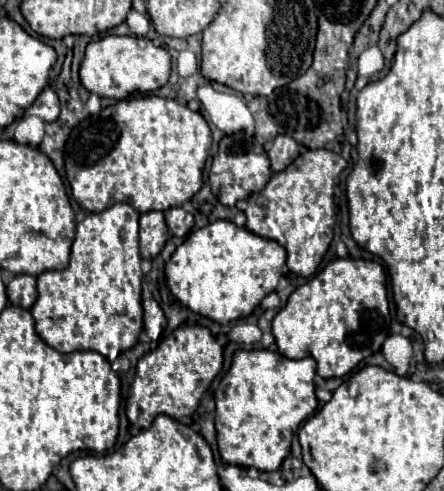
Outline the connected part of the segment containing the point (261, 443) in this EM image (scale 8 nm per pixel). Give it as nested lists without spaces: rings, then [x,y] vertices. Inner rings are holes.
[[[268,349],[236,351],[230,371],[222,377],[220,385],[214,391],[218,451],[222,459],[230,465],[254,467],[258,471],[276,471],[288,457],[292,437],[300,427],[300,423],[316,413],[318,399],[314,395],[314,375],[316,375],[316,361],[312,357],[292,361]]]

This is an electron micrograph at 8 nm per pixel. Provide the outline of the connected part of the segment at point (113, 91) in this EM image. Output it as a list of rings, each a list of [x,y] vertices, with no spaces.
[[[108,35],[88,43],[86,55],[80,65],[80,81],[98,97],[128,99],[134,93],[152,93],[168,83],[170,77],[170,55],[164,47],[156,47],[146,37],[116,37]]]

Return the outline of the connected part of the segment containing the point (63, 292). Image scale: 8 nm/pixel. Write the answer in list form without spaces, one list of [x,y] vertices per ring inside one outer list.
[[[116,203],[102,213],[90,213],[76,229],[72,241],[70,265],[64,271],[46,271],[38,277],[38,299],[30,313],[36,321],[40,339],[60,353],[96,351],[110,363],[124,351],[132,349],[142,331],[140,303],[140,251],[138,251],[138,213],[128,203]]]

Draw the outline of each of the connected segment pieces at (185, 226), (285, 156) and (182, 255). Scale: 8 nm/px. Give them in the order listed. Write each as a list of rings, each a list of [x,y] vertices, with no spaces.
[[[172,207],[172,209],[168,209],[168,211],[164,213],[164,217],[166,217],[166,225],[168,225],[168,229],[170,229],[170,233],[172,233],[174,237],[186,237],[188,231],[192,229],[192,225],[194,225],[192,213],[188,213],[188,211],[182,209],[182,207]]]
[[[278,135],[278,137],[272,141],[270,149],[268,149],[270,167],[272,167],[274,173],[284,171],[298,155],[300,155],[298,143],[296,143],[292,137],[288,137],[288,135]]]
[[[216,221],[192,231],[186,241],[174,251],[174,255],[166,263],[166,283],[180,303],[186,303],[186,307],[190,307],[194,313],[224,325],[248,317],[260,305],[260,301],[276,289],[284,263],[286,251],[276,241],[258,237],[244,227],[236,227],[232,221]]]

